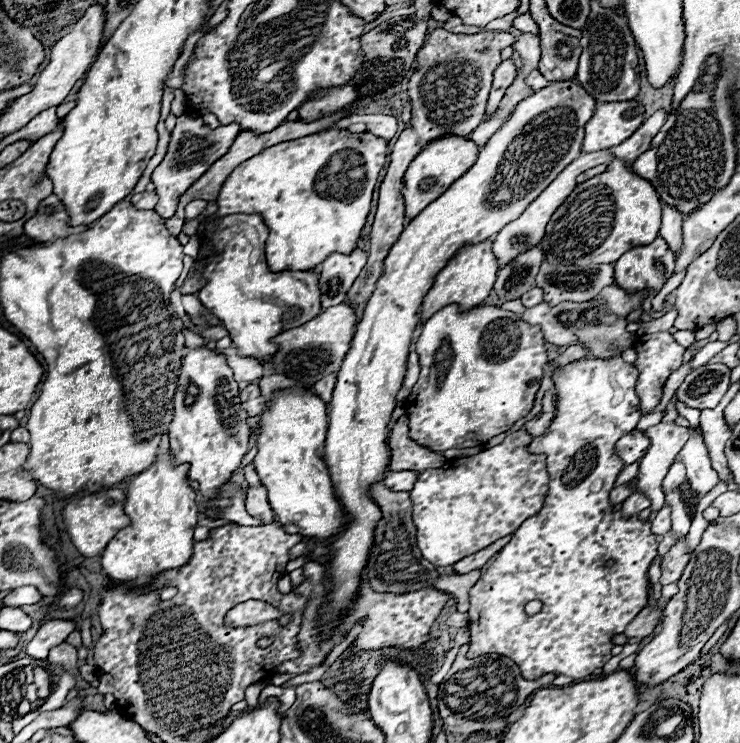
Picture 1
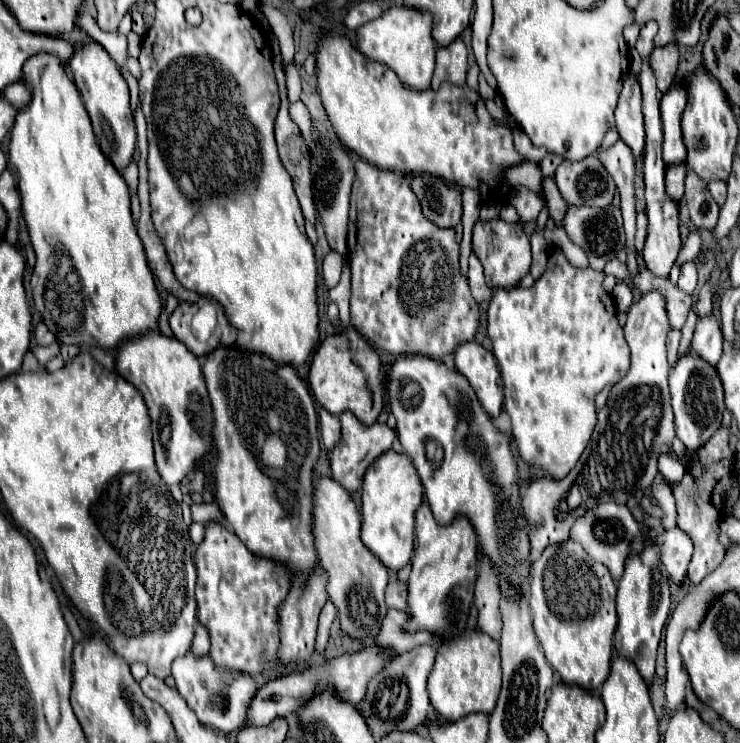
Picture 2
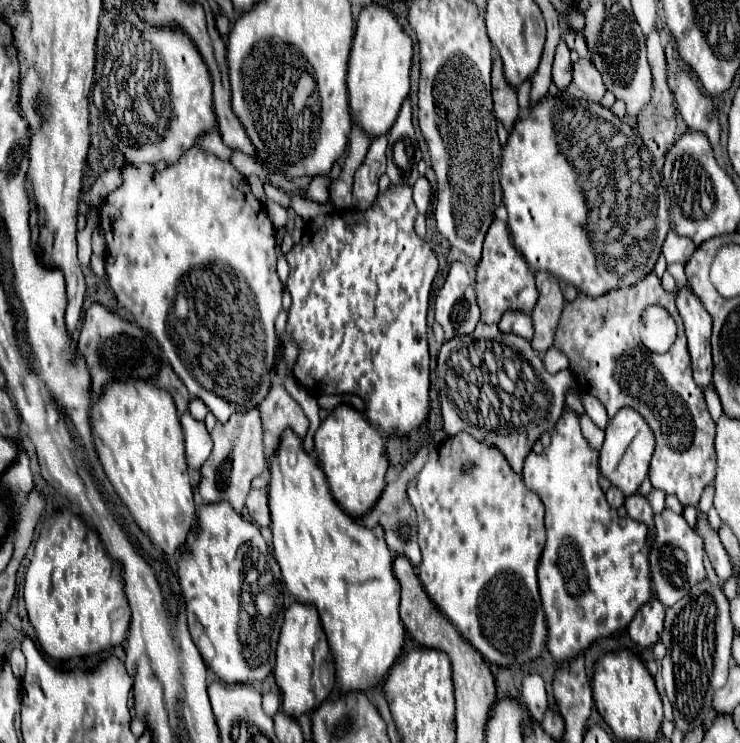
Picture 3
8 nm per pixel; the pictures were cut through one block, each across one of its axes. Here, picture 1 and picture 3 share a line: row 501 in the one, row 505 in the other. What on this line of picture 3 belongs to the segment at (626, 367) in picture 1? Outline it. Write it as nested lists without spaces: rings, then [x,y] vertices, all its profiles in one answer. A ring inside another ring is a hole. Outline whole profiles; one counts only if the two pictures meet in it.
[[[564,410],[558,424],[552,430],[552,442],[542,454],[530,452],[524,462],[524,484],[540,496],[546,506],[546,534],[548,542],[538,564],[538,586],[546,612],[548,624],[548,650],[556,662],[564,662],[582,650],[586,650],[594,640],[610,636],[630,624],[634,614],[642,604],[652,599],[650,590],[650,568],[648,568],[648,528],[644,524],[622,518],[612,512],[606,496],[598,484],[600,476],[600,454],[592,450],[580,430],[580,416],[572,410]]]

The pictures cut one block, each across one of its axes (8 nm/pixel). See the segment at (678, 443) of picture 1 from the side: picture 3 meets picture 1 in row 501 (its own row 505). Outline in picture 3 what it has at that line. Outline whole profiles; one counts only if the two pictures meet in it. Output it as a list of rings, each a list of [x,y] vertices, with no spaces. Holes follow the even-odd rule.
[[[652,488],[650,490],[650,494],[646,494],[644,496],[648,502],[650,502],[650,506],[652,506],[652,510],[658,514],[658,512],[662,512],[664,510],[664,492],[660,492],[660,490],[656,490],[656,488]]]

